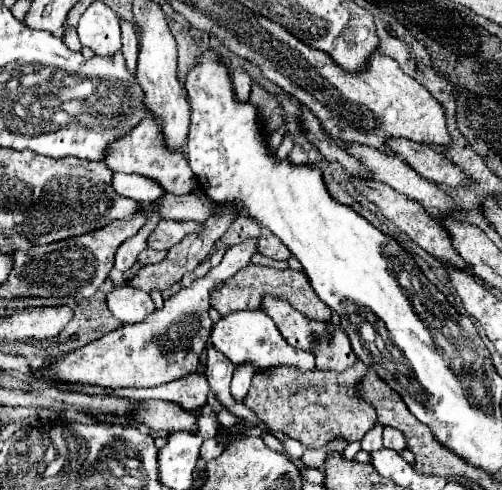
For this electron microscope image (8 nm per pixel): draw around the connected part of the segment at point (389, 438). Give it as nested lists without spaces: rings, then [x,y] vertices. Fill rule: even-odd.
[[[386,428],[382,438],[384,438],[386,448],[392,448],[392,450],[404,450],[406,448],[406,438],[396,428]]]

